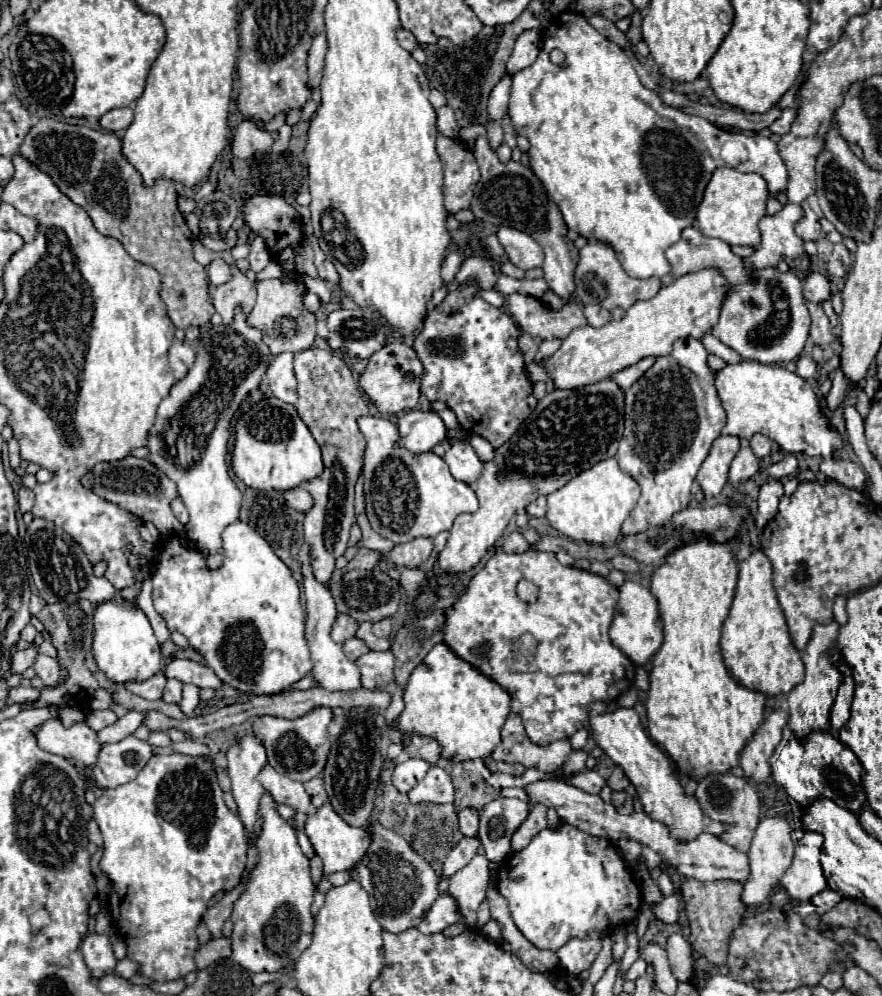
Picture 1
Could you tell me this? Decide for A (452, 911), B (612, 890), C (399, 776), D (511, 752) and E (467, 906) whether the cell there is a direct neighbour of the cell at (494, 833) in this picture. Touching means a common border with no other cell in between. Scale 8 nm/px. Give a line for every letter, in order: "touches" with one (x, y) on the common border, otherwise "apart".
A: apart
B: touches (506, 858)
C: apart
D: apart
E: touches (485, 855)

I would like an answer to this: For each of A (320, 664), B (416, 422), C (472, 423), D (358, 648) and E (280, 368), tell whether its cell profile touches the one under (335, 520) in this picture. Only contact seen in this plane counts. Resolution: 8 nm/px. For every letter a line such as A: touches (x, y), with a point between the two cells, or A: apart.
A: touches (311, 568)
B: apart
C: apart
D: apart
E: touches (295, 378)

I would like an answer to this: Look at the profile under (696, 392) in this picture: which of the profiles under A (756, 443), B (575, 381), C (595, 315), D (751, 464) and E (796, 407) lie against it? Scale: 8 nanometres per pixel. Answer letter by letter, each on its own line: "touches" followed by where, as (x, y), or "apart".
A: apart
B: touches (675, 341)
C: apart
D: apart
E: touches (720, 402)

